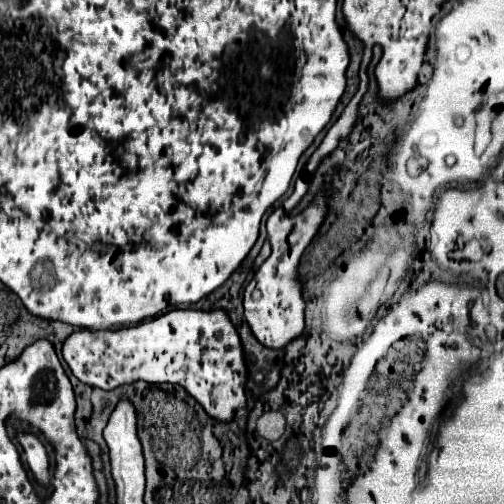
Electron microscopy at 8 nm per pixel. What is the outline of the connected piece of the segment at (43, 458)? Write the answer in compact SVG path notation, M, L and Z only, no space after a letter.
M19 433L17 439L25 451L27 465L33 471L35 479L43 485L49 483L49 455L47 455L47 449L43 447L43 443L31 433Z

